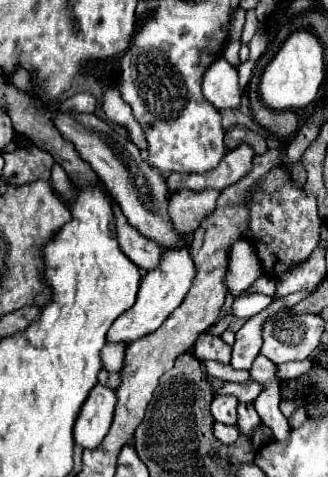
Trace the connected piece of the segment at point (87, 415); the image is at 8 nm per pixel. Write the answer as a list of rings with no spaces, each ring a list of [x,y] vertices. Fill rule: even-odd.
[[[97,384],[95,390],[91,390],[91,396],[83,404],[83,410],[79,412],[79,418],[75,422],[75,442],[81,448],[91,450],[103,442],[113,420],[115,404],[117,404],[115,390],[103,384]]]

